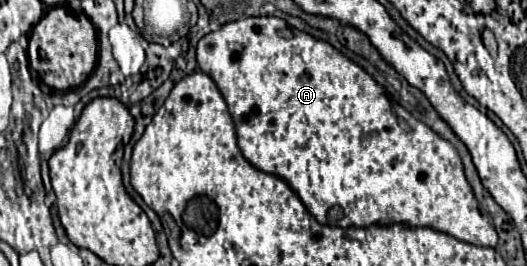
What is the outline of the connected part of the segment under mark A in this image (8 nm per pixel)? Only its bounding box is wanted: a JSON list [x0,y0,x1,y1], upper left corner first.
[197,16,497,248]

